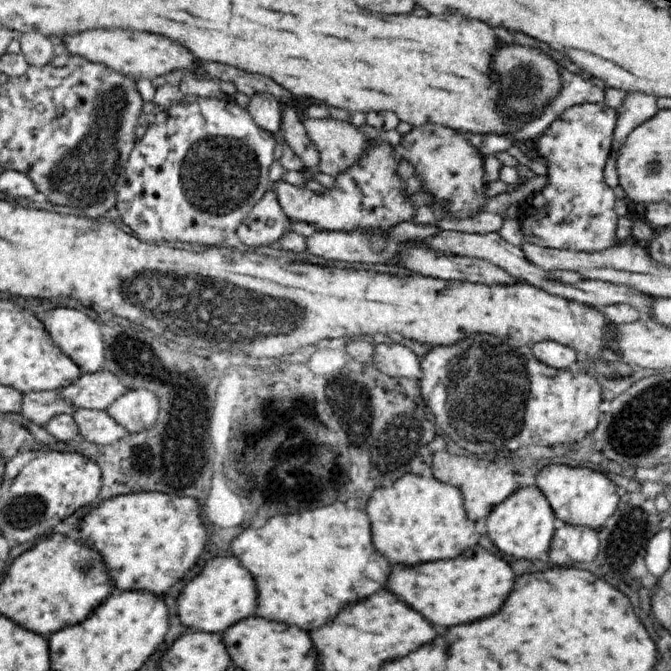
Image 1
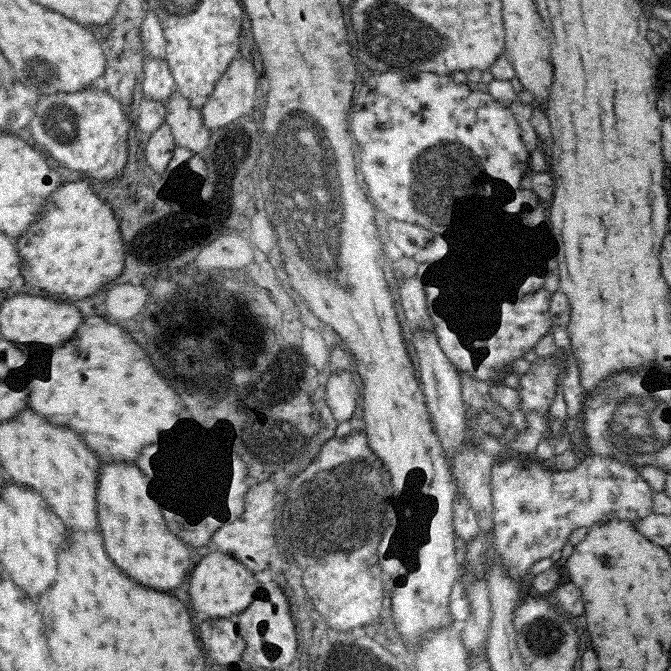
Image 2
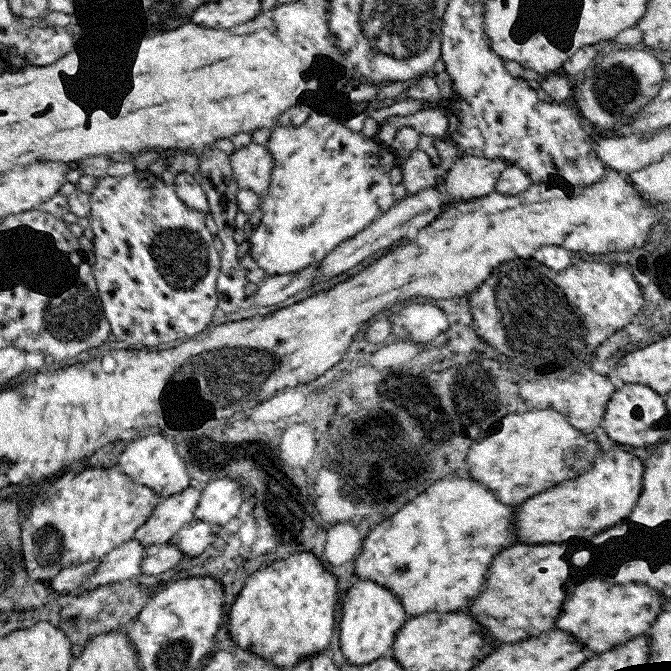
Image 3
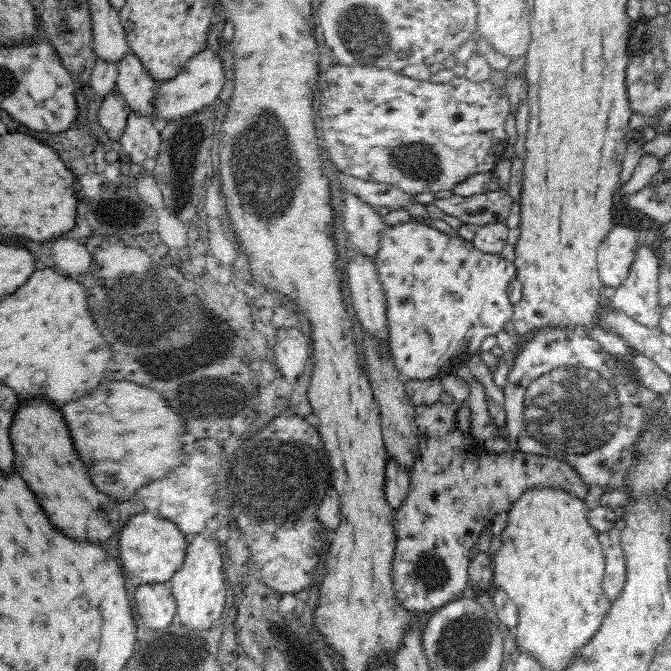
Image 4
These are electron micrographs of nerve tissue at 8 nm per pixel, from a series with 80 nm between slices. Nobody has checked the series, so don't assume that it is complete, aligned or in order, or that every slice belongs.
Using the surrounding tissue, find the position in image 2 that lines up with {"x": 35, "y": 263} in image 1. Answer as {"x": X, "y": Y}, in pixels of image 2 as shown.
{"x": 286, "y": 23}

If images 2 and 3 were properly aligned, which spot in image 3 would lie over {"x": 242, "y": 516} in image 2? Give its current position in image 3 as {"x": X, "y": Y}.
{"x": 560, "y": 410}

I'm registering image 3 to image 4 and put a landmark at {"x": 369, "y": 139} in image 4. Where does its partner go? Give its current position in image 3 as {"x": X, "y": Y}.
{"x": 169, "y": 300}

